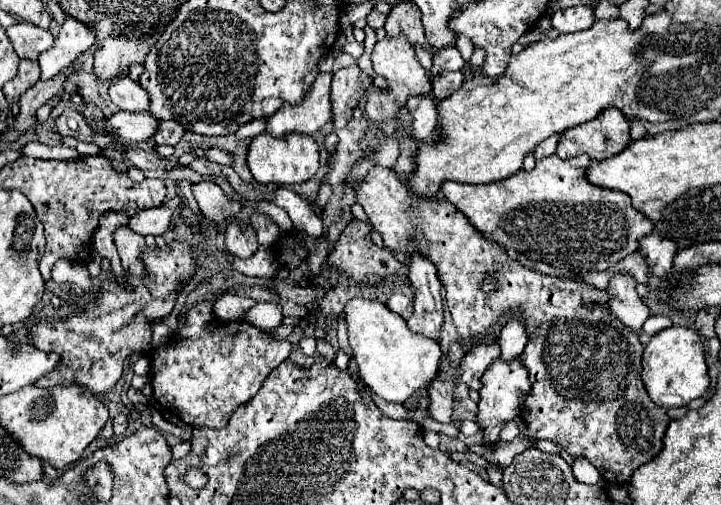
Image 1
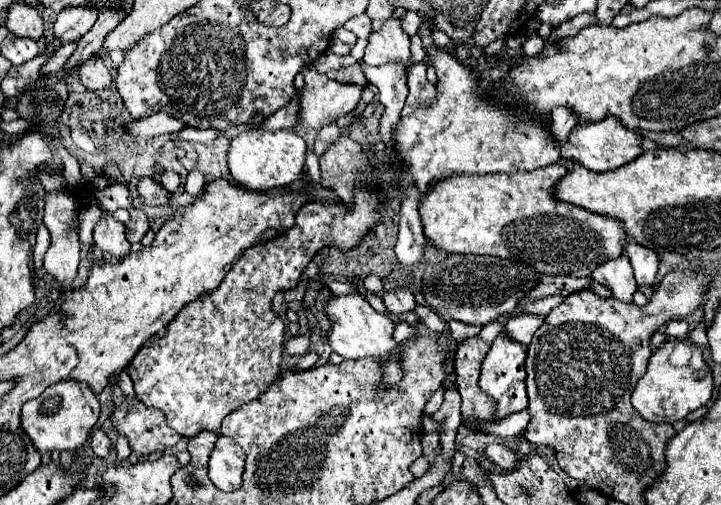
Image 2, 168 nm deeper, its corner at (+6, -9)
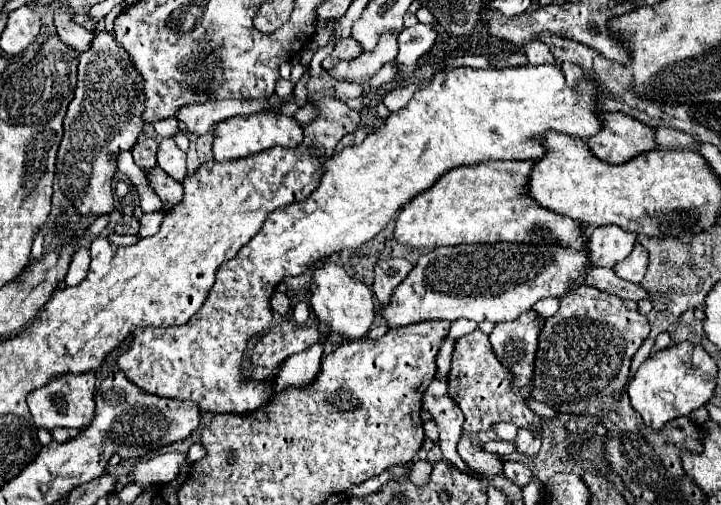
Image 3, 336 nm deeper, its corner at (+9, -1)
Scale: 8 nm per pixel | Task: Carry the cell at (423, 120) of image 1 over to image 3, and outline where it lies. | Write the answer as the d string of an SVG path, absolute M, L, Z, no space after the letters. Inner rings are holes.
M413 83L413 87L403 87L399 91L391 91L389 95L383 97L383 103L389 107L389 111L397 111L397 109L401 109L413 97L415 91L417 91L415 83Z

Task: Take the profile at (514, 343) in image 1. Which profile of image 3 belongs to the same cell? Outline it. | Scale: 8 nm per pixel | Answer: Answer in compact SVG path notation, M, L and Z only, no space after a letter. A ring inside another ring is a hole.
M541 299L537 301L537 305L533 307L533 311L537 313L539 323L543 323L545 319L549 319L551 315L555 315L559 309L559 299Z

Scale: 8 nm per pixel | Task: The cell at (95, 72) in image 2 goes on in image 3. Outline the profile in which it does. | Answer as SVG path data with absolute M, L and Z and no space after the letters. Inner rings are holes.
M57 9L57 13L55 13L55 27L57 27L59 39L67 47L73 47L73 51L77 51L77 53L89 51L91 41L93 41L93 33L87 31L85 27L81 27L81 25L73 23L71 13L67 13L65 9Z

